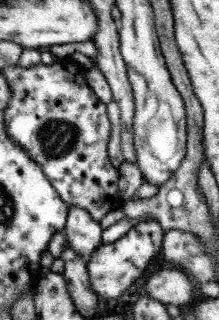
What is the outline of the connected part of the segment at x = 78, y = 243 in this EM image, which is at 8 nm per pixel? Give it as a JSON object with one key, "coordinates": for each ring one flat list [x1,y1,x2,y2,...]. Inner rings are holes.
{"coordinates":[[70,207,65,232,69,247,85,259,91,259,91,254,95,254,103,242,104,229,101,223,95,221,92,214,82,207]]}

